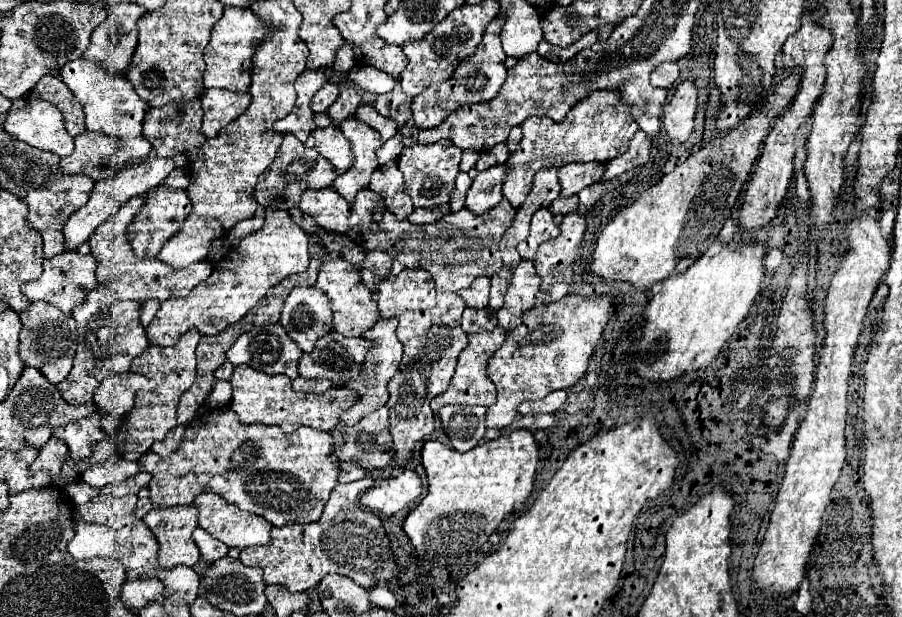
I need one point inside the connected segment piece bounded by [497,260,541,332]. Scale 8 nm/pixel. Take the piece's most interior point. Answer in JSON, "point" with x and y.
{"point":[520,296]}

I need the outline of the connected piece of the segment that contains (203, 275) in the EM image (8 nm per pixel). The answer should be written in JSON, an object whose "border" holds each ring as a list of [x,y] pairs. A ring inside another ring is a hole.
{"border":[[[139,194],[139,196],[129,198],[113,216],[109,216],[103,224],[99,224],[97,232],[89,238],[91,256],[95,256],[95,260],[97,260],[97,270],[95,270],[97,280],[99,282],[109,282],[109,280],[115,282],[115,290],[121,292],[121,300],[137,300],[141,304],[147,302],[149,298],[157,298],[159,302],[165,302],[173,294],[185,296],[199,282],[207,280],[209,274],[213,272],[213,264],[209,264],[205,260],[191,264],[189,268],[175,270],[157,258],[135,258],[131,254],[129,242],[125,240],[125,228],[131,224],[133,216],[143,206],[145,198],[147,198],[147,194]]]}

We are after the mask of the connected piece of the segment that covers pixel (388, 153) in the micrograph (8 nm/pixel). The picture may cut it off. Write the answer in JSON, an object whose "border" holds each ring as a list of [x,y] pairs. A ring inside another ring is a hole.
{"border":[[[395,134],[393,138],[389,138],[379,150],[377,150],[377,160],[381,166],[385,166],[389,160],[395,160],[403,150],[403,136]]]}

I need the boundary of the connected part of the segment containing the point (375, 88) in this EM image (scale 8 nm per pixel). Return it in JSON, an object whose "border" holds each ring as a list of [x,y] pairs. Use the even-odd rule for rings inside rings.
{"border":[[[355,66],[351,72],[349,72],[349,78],[353,80],[353,84],[357,84],[361,90],[365,92],[371,92],[371,94],[385,94],[393,88],[395,84],[395,78],[377,70],[377,68],[371,68],[371,66]]]}

